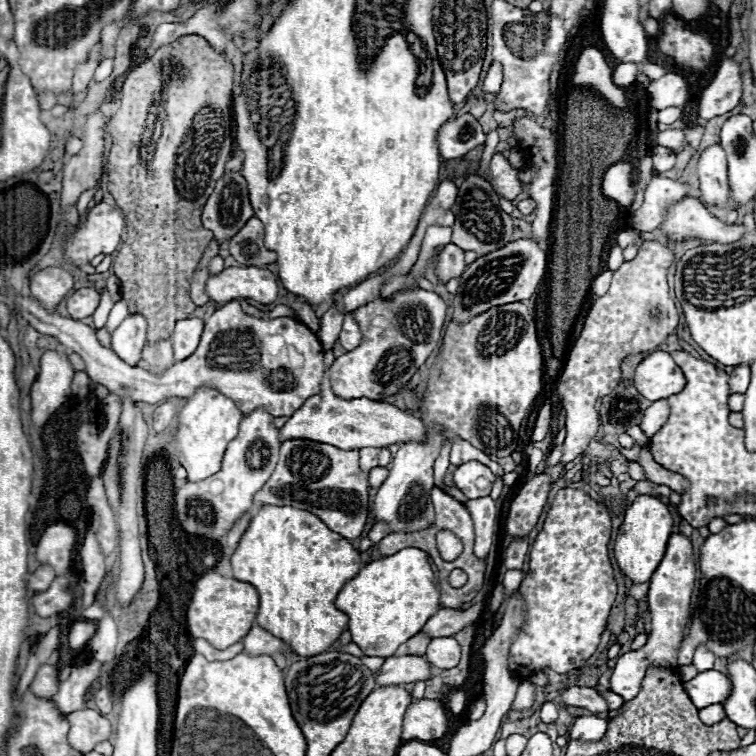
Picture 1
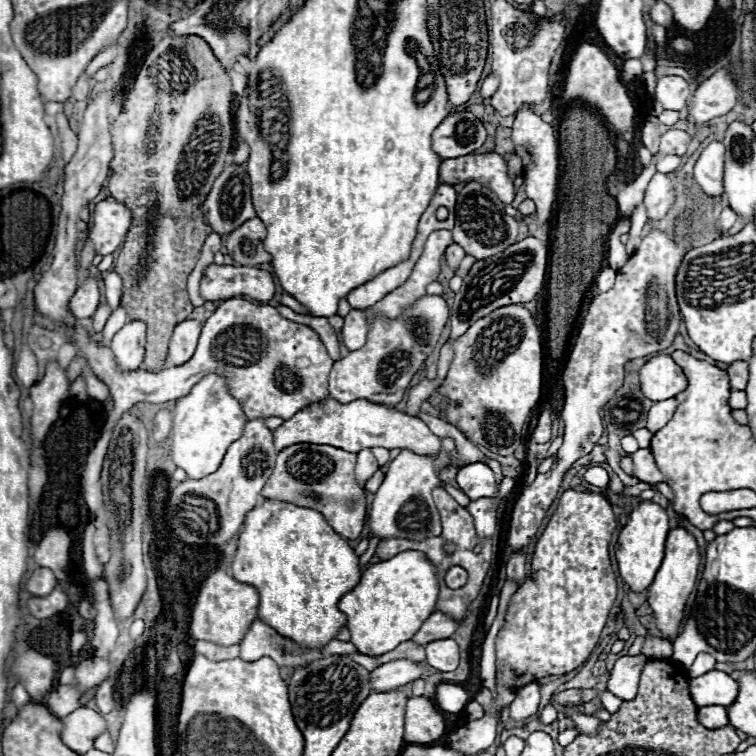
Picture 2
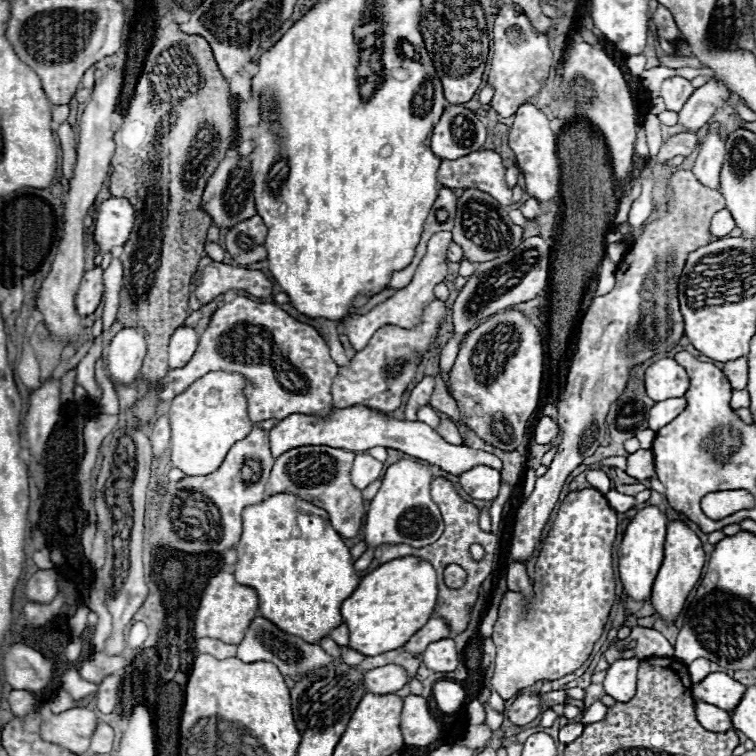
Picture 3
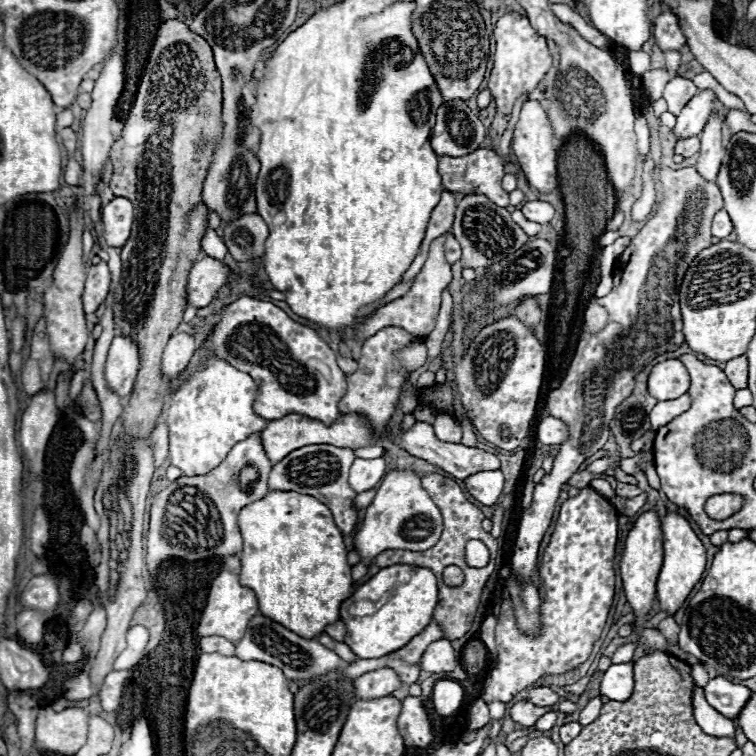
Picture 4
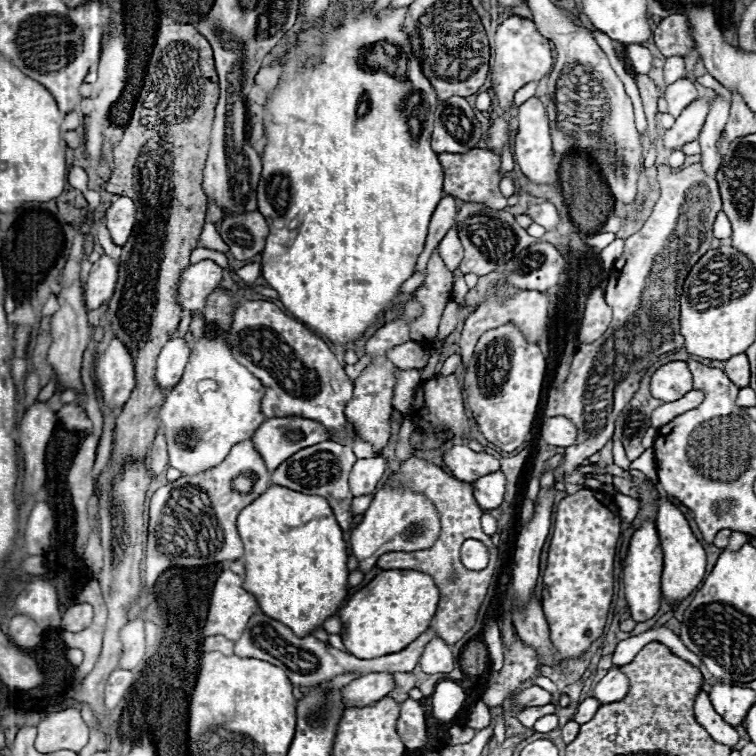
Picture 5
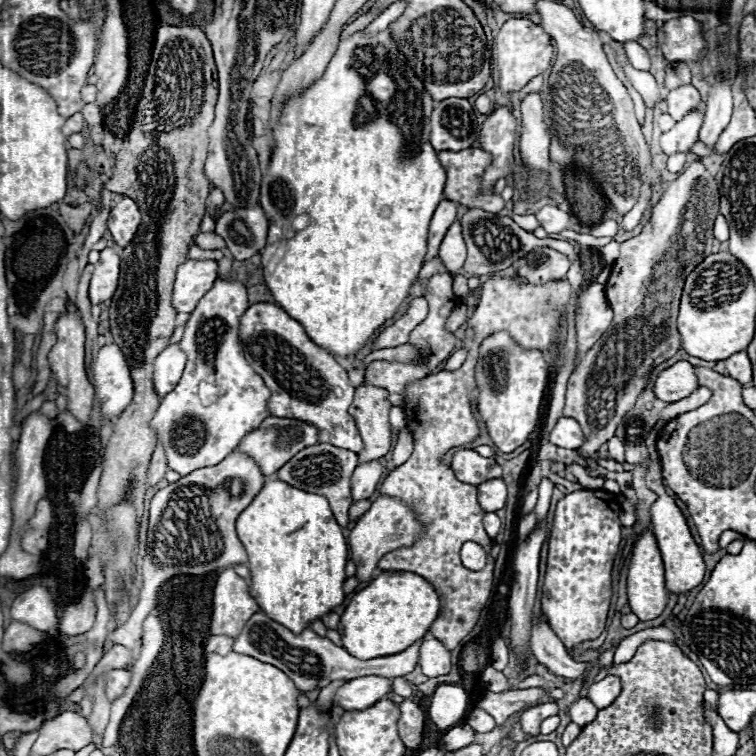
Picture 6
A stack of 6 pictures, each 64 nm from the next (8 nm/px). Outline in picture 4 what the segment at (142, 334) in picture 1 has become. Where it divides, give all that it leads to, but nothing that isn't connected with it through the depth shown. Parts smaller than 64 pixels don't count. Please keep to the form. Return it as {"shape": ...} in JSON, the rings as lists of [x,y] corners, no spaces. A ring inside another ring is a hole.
{"shape":[[[114,336],[108,360],[104,364],[104,378],[108,382],[108,388],[118,398],[130,396],[138,366],[140,366],[138,346],[126,336]]]}

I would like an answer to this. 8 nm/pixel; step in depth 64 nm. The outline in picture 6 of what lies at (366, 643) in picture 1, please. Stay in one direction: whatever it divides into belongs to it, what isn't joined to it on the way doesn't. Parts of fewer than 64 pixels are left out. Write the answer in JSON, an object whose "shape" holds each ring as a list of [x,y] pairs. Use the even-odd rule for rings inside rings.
{"shape":[[[402,570],[378,574],[368,588],[360,590],[340,618],[342,646],[360,660],[372,660],[404,652],[410,644],[424,638],[438,616],[438,594],[422,576]]]}

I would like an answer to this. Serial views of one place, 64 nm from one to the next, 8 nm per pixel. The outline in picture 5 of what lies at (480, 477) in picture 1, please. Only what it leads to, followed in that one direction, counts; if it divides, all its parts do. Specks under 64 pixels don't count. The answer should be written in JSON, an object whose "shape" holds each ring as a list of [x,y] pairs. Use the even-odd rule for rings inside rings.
{"shape":[[[502,472],[482,476],[476,482],[472,482],[472,486],[474,486],[474,498],[482,510],[494,510],[502,504],[506,486],[506,478]]]}

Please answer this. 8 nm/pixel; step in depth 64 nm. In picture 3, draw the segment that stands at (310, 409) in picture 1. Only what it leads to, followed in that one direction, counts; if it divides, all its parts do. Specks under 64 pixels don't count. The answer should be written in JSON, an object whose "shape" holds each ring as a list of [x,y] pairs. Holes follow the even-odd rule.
{"shape":[[[352,406],[352,408],[344,408],[344,410],[334,408],[328,418],[308,416],[308,414],[290,414],[288,418],[280,420],[274,428],[270,428],[268,438],[270,438],[270,452],[274,458],[282,456],[282,452],[288,452],[290,448],[316,446],[316,444],[344,448],[344,450],[352,450],[352,452],[364,452],[374,446],[386,446],[386,448],[396,448],[408,456],[426,460],[428,464],[438,466],[444,472],[450,472],[454,476],[462,476],[462,472],[468,472],[470,468],[474,468],[474,464],[486,464],[498,471],[502,468],[502,461],[494,454],[488,454],[484,450],[474,450],[470,446],[448,444],[424,422],[394,420],[392,416],[378,414],[366,406]]]}

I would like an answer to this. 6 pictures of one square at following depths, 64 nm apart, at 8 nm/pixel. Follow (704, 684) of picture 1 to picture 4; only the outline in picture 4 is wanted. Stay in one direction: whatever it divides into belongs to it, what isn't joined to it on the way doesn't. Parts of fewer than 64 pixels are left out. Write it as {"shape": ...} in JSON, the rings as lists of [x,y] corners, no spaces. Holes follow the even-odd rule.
{"shape":[[[724,676],[712,678],[706,688],[704,688],[706,700],[726,718],[736,720],[742,712],[742,708],[746,706],[746,700],[750,700],[752,690],[748,690],[742,684],[734,684],[730,680],[726,680]]]}

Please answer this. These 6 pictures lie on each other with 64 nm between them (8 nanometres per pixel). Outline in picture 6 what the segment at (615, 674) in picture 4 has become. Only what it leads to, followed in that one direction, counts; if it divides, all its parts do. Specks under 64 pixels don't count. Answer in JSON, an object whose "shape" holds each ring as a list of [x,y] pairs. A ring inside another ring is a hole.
{"shape":[[[606,676],[604,680],[600,680],[588,688],[588,698],[598,710],[602,710],[618,698],[620,690],[622,690],[620,680],[616,676]]]}

